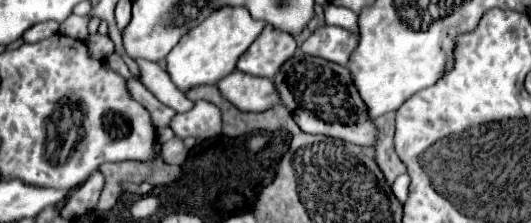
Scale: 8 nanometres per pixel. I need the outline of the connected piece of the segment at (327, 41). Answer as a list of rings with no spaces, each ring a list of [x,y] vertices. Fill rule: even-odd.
[[[322,26],[310,34],[310,38],[300,46],[300,50],[304,54],[322,56],[324,60],[346,66],[350,54],[358,46],[358,40],[358,34],[352,34],[350,30],[344,30],[340,26]]]

